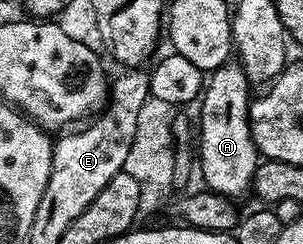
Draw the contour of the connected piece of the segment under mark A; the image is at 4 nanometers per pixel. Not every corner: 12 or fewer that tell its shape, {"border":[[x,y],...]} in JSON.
{"border":[[240,66],[207,77],[198,172],[219,196],[253,187],[258,153]]}

